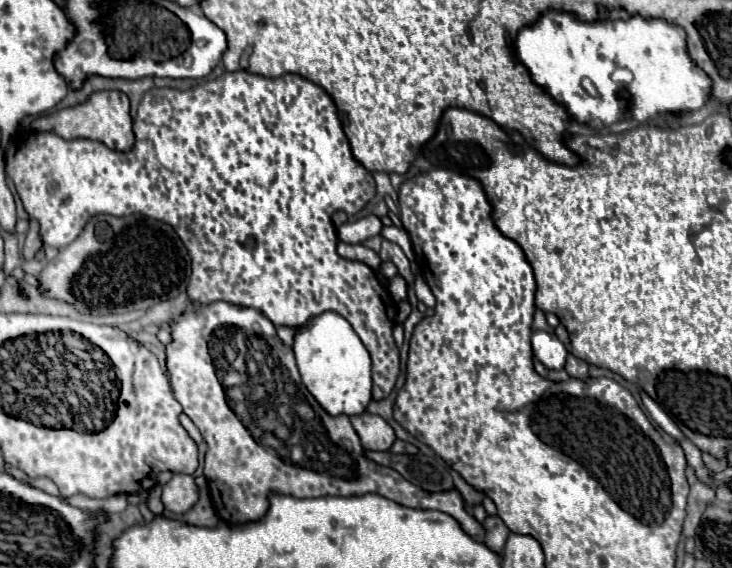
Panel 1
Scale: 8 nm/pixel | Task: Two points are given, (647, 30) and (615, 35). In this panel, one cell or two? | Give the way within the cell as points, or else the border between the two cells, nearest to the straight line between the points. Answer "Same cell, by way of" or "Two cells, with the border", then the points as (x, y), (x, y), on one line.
Same cell, by way of (631, 33)

